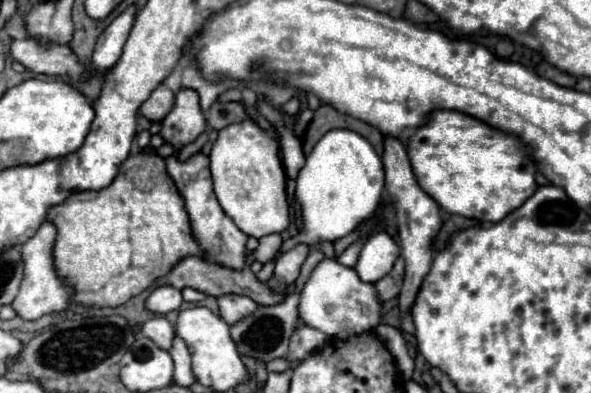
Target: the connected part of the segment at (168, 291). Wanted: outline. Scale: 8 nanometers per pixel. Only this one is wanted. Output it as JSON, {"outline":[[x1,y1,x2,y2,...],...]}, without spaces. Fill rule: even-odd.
{"outline":[[159,286,149,294,145,306,147,306,147,310,151,310,155,314,167,314,171,310,177,310,181,306,181,302,183,302,181,290,177,290,173,286]]}

